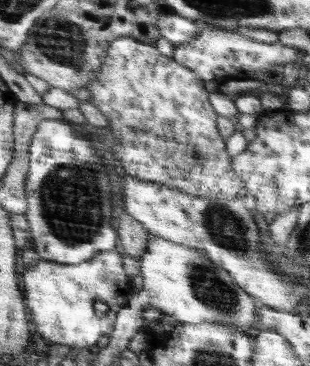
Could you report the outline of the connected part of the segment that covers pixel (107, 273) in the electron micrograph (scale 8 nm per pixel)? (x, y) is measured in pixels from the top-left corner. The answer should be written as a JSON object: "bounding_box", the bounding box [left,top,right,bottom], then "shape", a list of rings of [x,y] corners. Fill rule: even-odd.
{"bounding_box":[22,249,132,350],"shape":[[[113,249],[97,253],[92,260],[81,264],[59,264],[50,260],[38,260],[33,264],[22,265],[22,285],[25,288],[26,305],[30,308],[30,317],[34,321],[35,331],[40,337],[76,349],[85,350],[87,346],[98,343],[98,339],[112,331],[114,319],[117,319],[116,311],[121,311],[128,301],[128,295],[132,295],[130,279],[124,273],[122,267],[122,255]]]}

